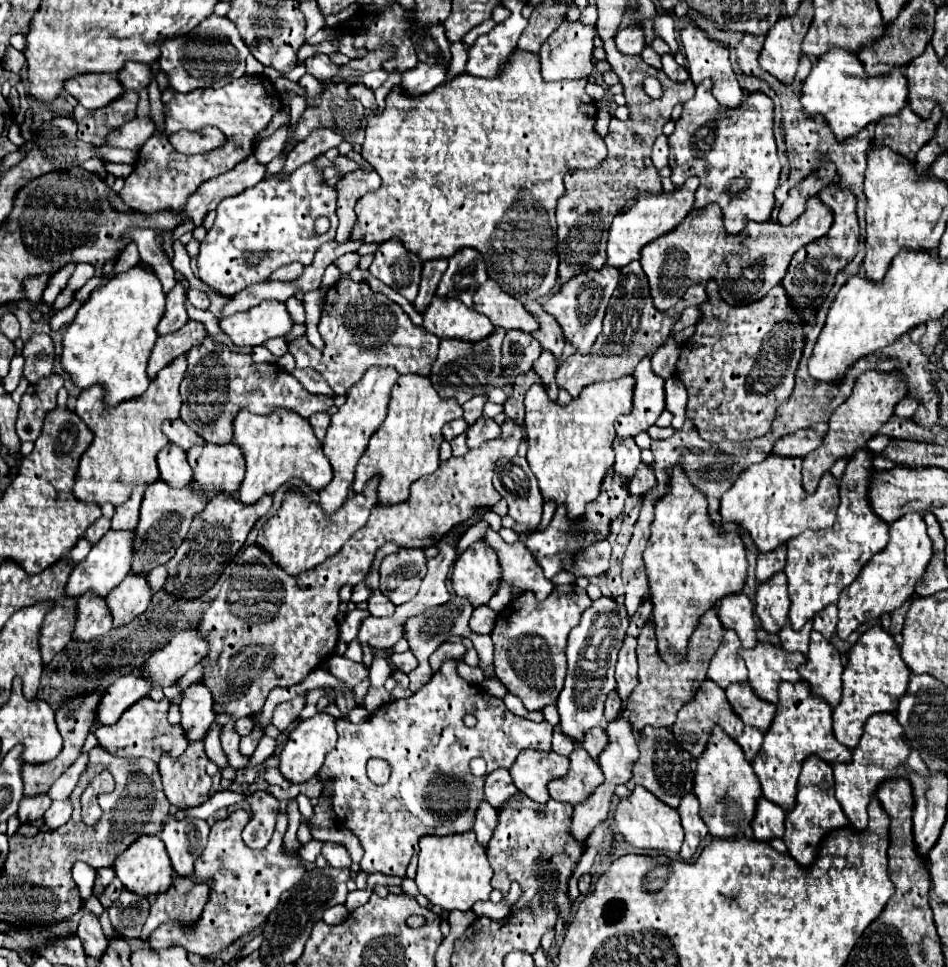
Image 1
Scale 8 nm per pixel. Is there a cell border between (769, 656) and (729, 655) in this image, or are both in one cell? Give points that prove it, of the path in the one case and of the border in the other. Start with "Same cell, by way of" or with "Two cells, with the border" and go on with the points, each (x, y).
Two cells, with the border (741, 648), (739, 649), (739, 655), (745, 660), (745, 665), (748, 671), (747, 683)

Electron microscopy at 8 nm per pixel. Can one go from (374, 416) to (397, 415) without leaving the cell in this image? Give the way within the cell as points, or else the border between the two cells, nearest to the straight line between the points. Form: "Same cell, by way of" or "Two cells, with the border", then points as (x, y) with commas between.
Two cells, with the border (352, 490), (357, 463), (367, 450), (370, 438), (379, 430), (379, 427), (381, 427), (386, 419), (391, 391), (399, 380), (400, 375)

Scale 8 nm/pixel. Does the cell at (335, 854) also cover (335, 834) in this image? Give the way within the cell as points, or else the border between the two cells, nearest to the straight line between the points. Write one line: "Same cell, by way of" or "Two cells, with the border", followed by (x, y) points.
Two cells, with the border (324, 844), (330, 842), (343, 844), (347, 848), (347, 851), (351, 856), (352, 862)

